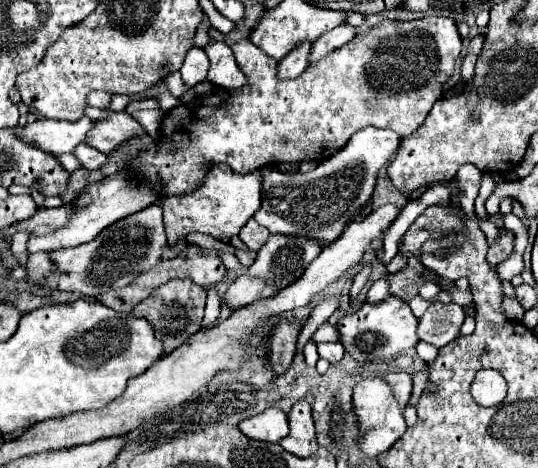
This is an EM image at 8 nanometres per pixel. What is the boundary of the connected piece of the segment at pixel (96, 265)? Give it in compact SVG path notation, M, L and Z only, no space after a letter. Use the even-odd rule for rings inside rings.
M154 203L140 213L128 215L108 229L100 231L100 235L84 245L56 249L50 253L56 271L60 273L58 289L60 291L78 291L86 297L98 297L108 289L118 289L134 281L140 273L154 269L156 263L162 261L162 251L166 247L166 233L162 223L162 205Z

